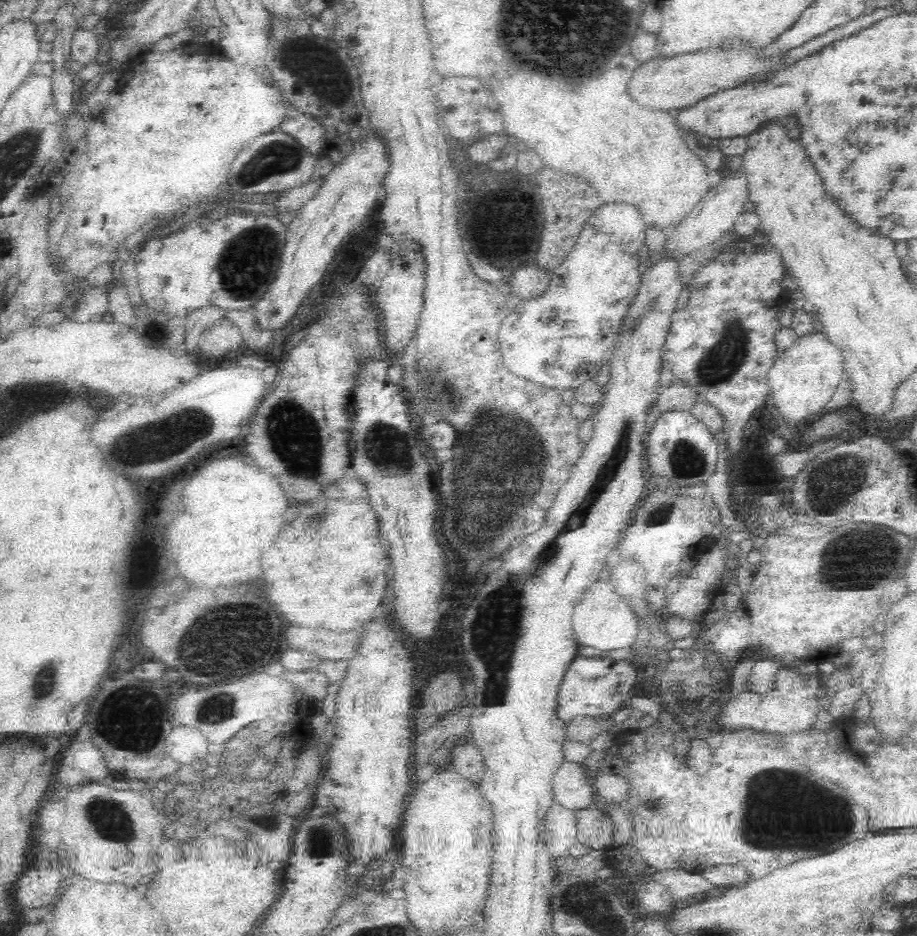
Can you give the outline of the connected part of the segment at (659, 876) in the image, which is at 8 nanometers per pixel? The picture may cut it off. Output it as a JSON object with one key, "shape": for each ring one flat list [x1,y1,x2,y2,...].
{"shape":[[682,869,663,870,652,872,652,878,670,887,677,902,688,902,700,894,710,896,718,887,702,875,692,874]]}

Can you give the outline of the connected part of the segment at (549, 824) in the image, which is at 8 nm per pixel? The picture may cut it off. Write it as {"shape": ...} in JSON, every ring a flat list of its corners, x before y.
{"shape":[[555,803,549,808,546,816,546,829,548,830,548,845,552,848,554,858,563,856,566,849,576,844,575,812]]}

